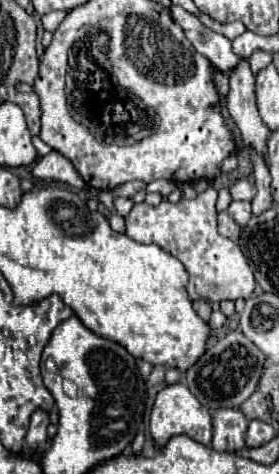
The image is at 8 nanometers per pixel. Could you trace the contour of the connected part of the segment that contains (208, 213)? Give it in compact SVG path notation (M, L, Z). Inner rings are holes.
M212 185L194 199L180 199L178 203L170 203L168 199L162 199L156 207L138 203L126 217L126 235L138 243L154 243L166 253L178 257L190 275L190 299L206 299L210 303L220 303L222 299L250 299L256 287L252 269L242 249L216 231L214 203L216 189Z

